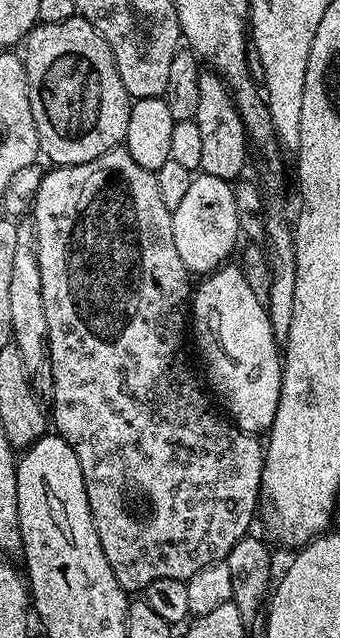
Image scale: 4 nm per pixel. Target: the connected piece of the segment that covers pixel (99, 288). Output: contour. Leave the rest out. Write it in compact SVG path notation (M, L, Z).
M122 147L108 151L88 163L63 165L49 171L51 173L47 172L39 183L39 189L33 192L32 230L34 254L38 257L40 269L44 319L48 319L54 380L52 425L58 428L55 429L57 436L63 437L72 451L76 451L76 459L80 459L80 471L84 475L84 487L88 491L96 535L100 535L100 547L104 547L104 555L108 555L108 563L113 567L123 589L145 590L146 585L157 577L186 582L196 575L196 571L225 562L238 540L251 532L250 520L256 517L260 505L264 445L255 434L246 433L234 424L221 408L214 409L207 386L198 382L188 362L178 361L182 357L182 344L186 341L188 329L188 309L182 304L191 300L192 274L184 267L184 259L180 259L176 251L176 243L172 239L172 210L164 207L164 199L160 199L157 176L151 170L140 167L140 163L136 163L136 159L132 159L132 155Z

